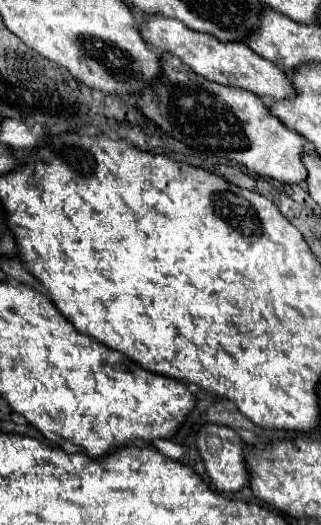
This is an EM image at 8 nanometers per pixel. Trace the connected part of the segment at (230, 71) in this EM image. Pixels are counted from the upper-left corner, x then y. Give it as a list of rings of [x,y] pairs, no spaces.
[[[147,16],[147,22],[143,22],[139,28],[151,48],[179,56],[187,66],[191,66],[191,70],[195,70],[195,74],[199,74],[203,78],[211,78],[213,82],[219,82],[223,86],[243,88],[247,92],[257,94],[263,100],[295,98],[295,88],[293,88],[289,76],[273,62],[267,62],[265,58],[255,54],[243,42],[219,42],[211,34],[195,32],[195,30],[187,28],[183,22],[169,20],[163,16]]]

